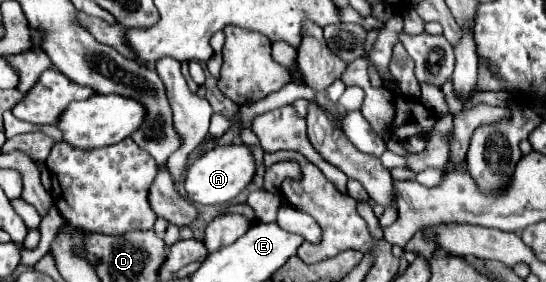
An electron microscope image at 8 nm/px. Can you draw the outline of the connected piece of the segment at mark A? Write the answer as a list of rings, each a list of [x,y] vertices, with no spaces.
[[[228,144],[228,146],[216,146],[202,154],[186,174],[186,192],[190,200],[198,204],[228,204],[232,198],[236,198],[254,178],[256,166],[254,156],[246,144]]]

